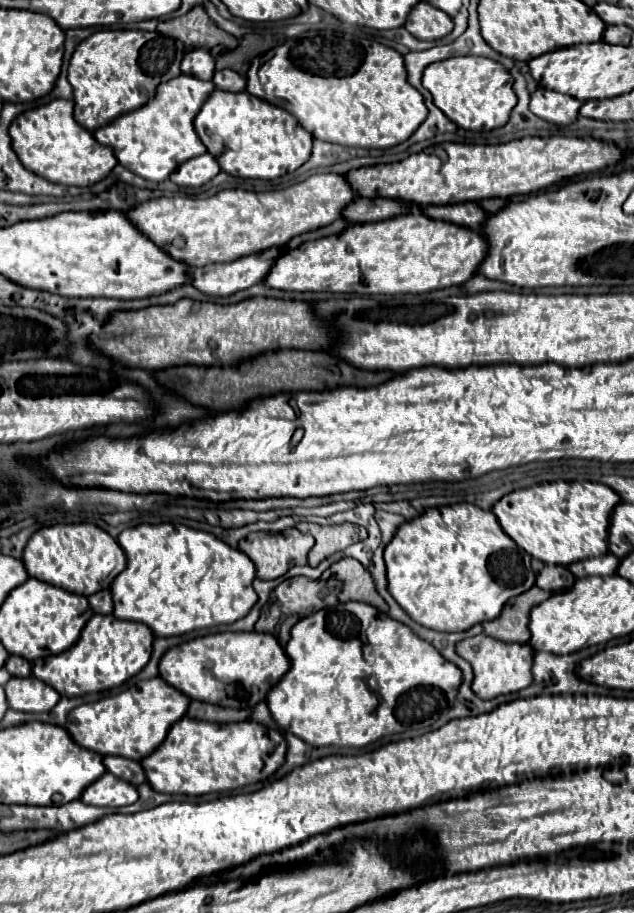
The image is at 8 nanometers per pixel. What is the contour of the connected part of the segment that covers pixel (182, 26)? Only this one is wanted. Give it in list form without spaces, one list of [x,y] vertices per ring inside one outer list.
[[[195,6],[189,14],[181,18],[171,18],[165,22],[159,22],[157,30],[165,36],[181,40],[185,46],[197,46],[197,48],[213,48],[217,44],[225,48],[235,48],[239,40],[225,30],[221,30],[205,12],[203,6]]]

